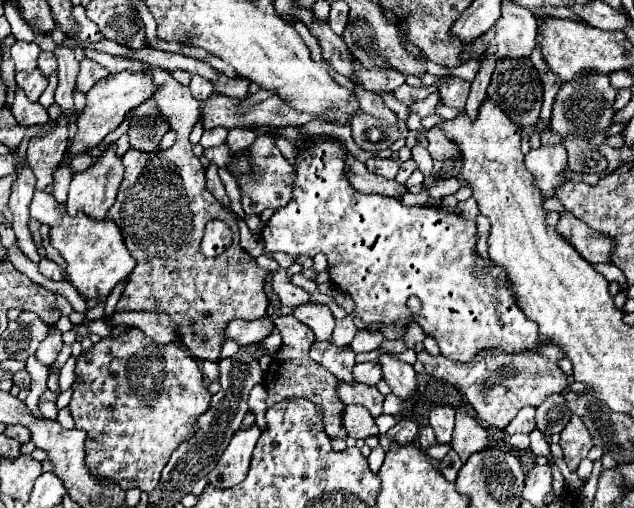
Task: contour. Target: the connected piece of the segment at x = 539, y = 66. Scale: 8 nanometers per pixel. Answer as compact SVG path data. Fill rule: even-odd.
M536 46L536 48L532 50L530 60L534 62L536 70L540 72L540 78L542 78L542 84L544 84L544 104L542 104L540 118L544 118L544 120L548 122L548 118L550 118L550 114L552 114L552 104L554 104L556 92L560 90L558 86L562 84L562 80L560 80L560 76L556 76L556 74L550 72L550 68L544 64L542 58L544 58L544 56L542 56L542 52L540 52L540 46Z

